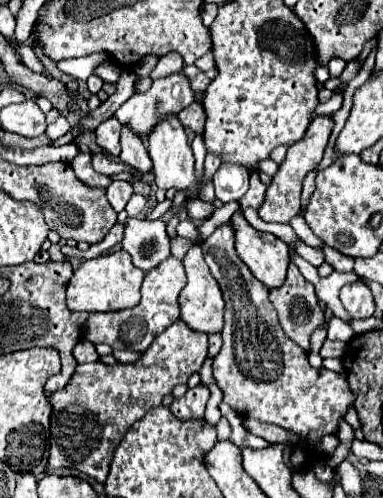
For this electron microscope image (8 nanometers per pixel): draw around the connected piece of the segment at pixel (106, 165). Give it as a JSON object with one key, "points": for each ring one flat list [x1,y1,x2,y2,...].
{"points":[[101,152,101,154,93,154,93,158,91,158,91,166,93,166,93,170,95,170,95,172,107,174,107,176,121,174,121,172,123,172,123,168,127,168,125,164,119,164,117,160,107,158,103,152]]}

